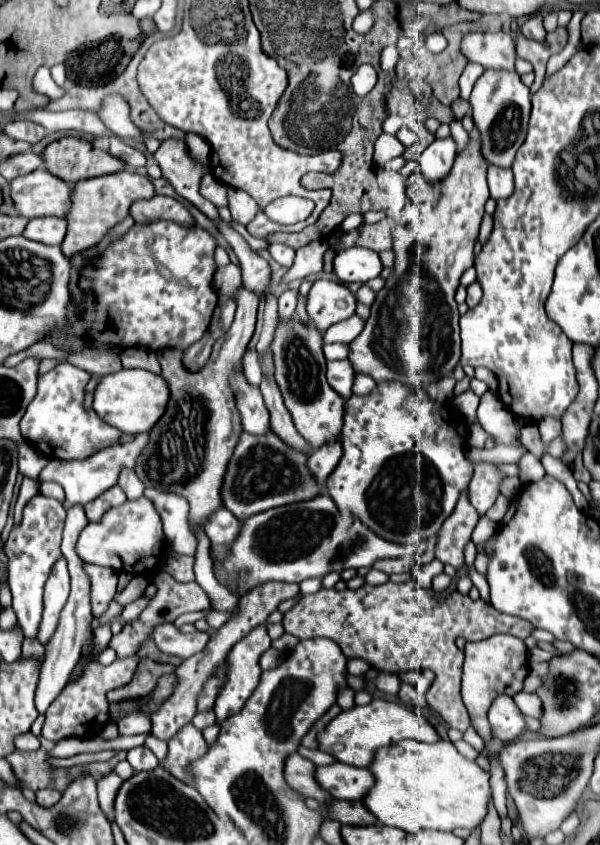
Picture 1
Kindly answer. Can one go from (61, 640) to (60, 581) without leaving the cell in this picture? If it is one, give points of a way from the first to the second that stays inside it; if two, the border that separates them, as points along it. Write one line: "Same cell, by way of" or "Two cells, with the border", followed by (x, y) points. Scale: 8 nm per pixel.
Two cells, with the border (45, 645), (51, 641), (62, 608), (66, 605), (71, 590), (71, 578), (67, 562), (62, 555)

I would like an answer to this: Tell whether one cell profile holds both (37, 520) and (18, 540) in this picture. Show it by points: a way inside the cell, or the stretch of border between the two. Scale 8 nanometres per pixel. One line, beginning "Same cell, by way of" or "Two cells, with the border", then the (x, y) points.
Same cell, by way of (19, 538)

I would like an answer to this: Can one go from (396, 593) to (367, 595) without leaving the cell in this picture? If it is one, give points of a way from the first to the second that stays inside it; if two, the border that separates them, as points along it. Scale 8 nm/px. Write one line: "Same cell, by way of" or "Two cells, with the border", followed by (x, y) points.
Same cell, by way of (381, 594)

